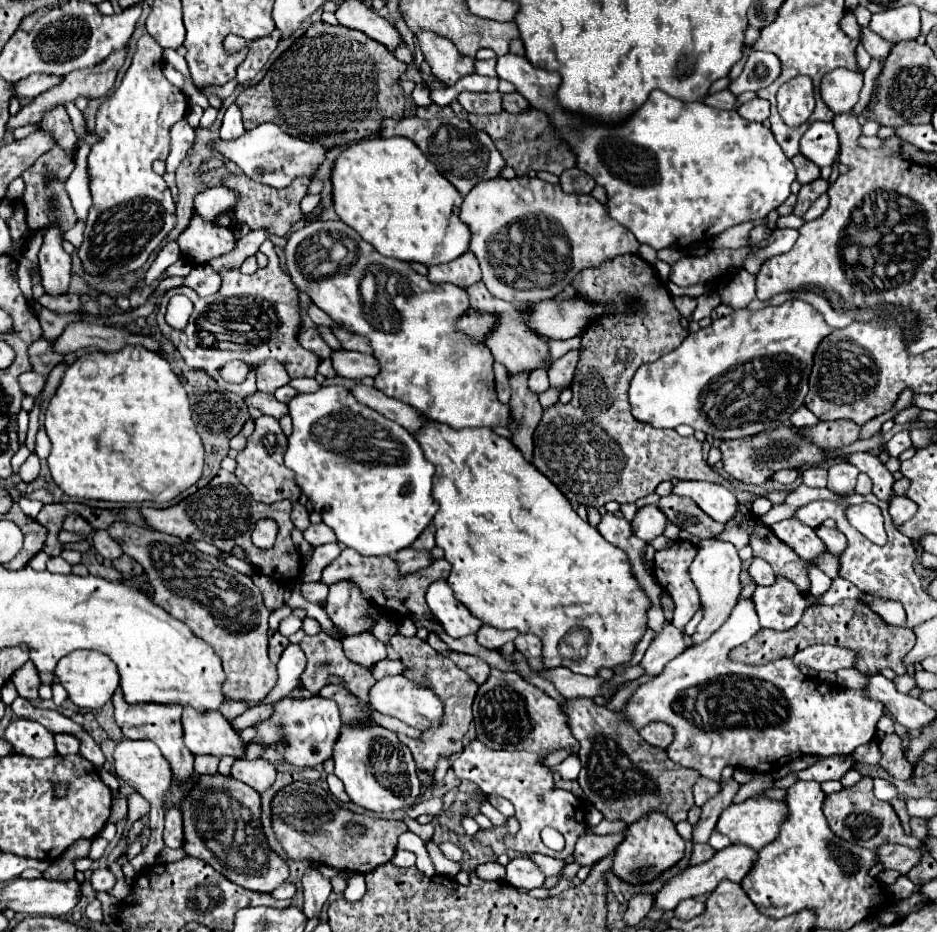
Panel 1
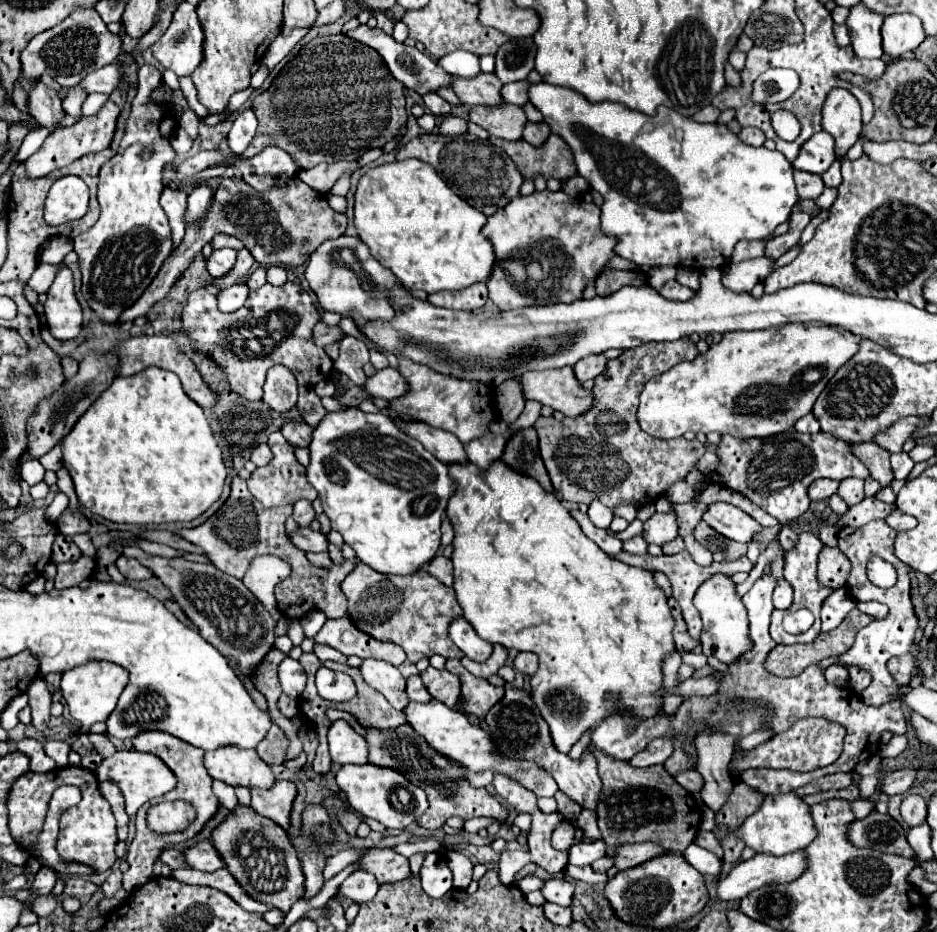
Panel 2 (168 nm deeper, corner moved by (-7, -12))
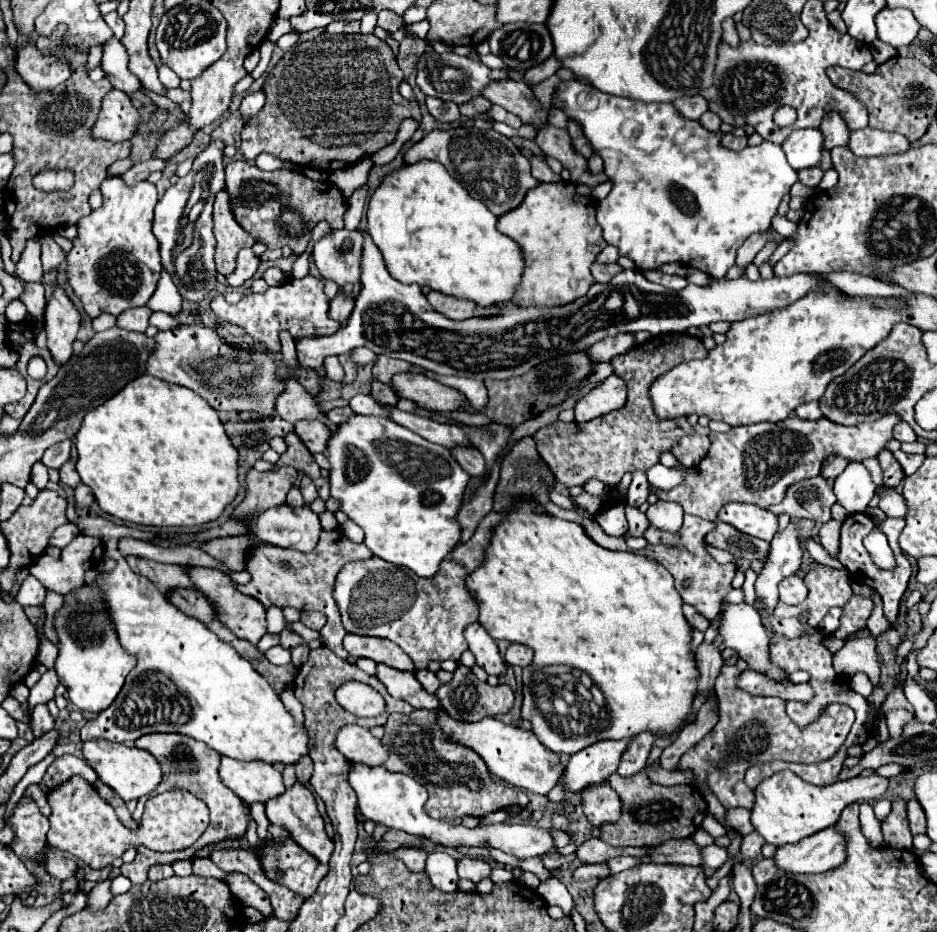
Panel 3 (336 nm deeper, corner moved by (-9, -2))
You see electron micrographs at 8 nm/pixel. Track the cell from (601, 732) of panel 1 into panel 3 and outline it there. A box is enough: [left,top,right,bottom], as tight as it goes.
[600,770,706,846]

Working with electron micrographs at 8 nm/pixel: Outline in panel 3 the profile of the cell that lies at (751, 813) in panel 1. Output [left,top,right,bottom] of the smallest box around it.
[752,770,888,846]

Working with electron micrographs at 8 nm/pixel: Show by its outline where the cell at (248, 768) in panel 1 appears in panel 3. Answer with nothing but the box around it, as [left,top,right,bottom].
[266,784,334,862]

